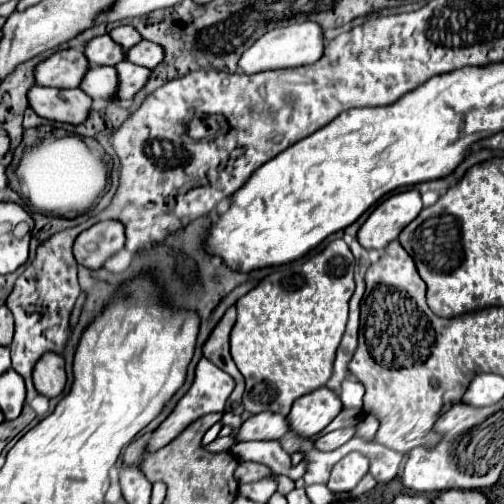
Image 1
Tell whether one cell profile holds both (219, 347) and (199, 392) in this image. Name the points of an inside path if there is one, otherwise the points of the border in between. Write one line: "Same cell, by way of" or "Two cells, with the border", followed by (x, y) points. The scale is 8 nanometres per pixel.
Two cells, with the border (202, 357), (208, 358), (215, 366), (230, 374), (236, 382), (233, 393), (228, 401), (226, 401), (227, 409)

